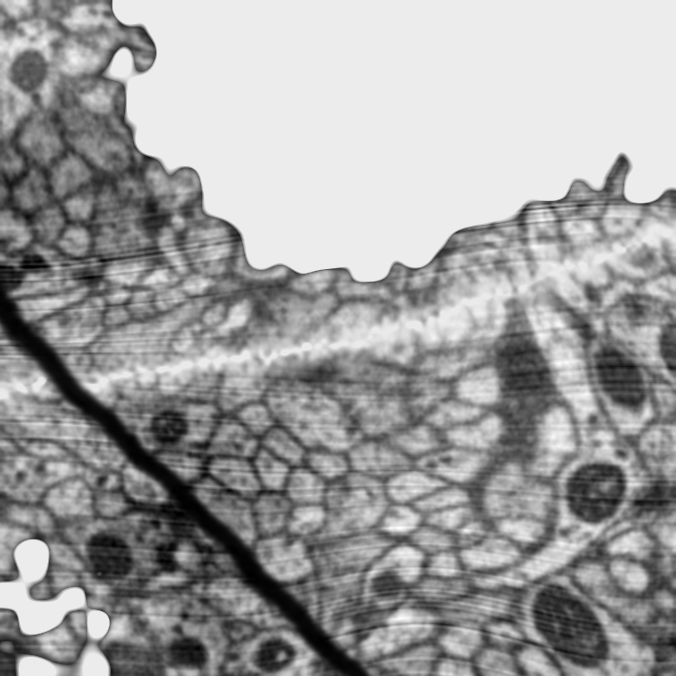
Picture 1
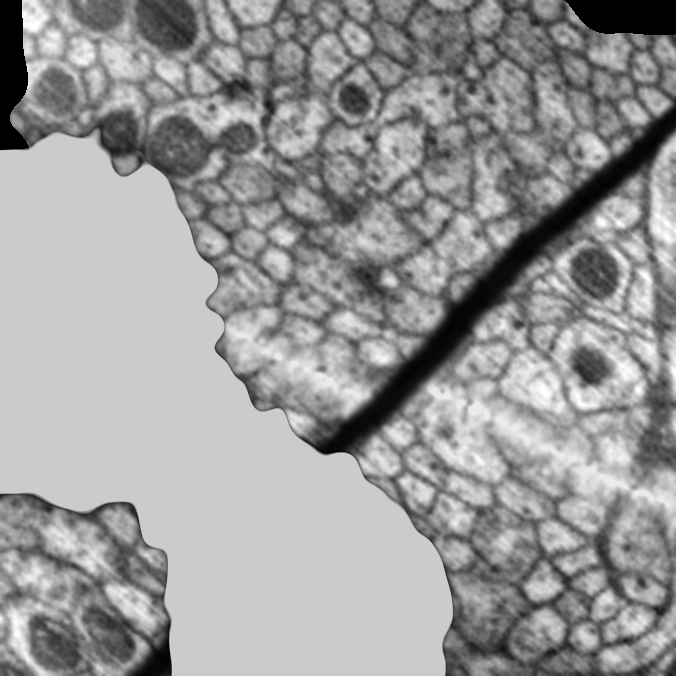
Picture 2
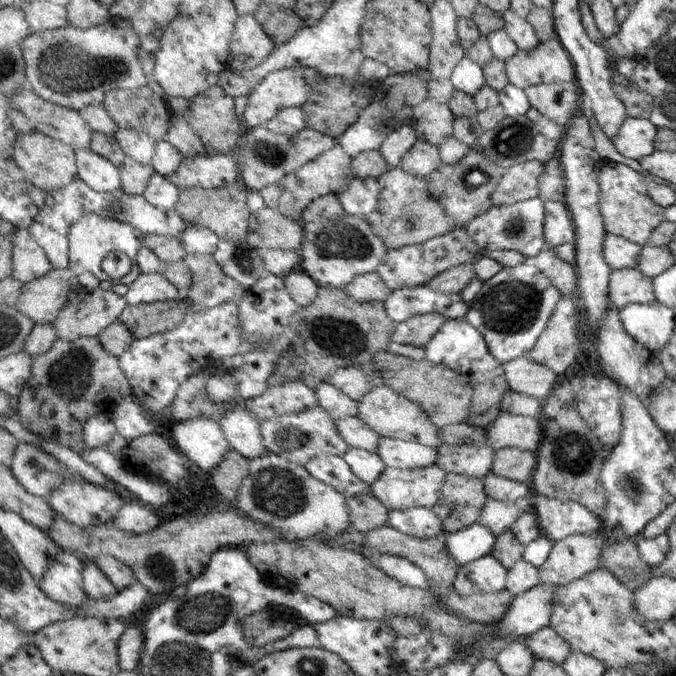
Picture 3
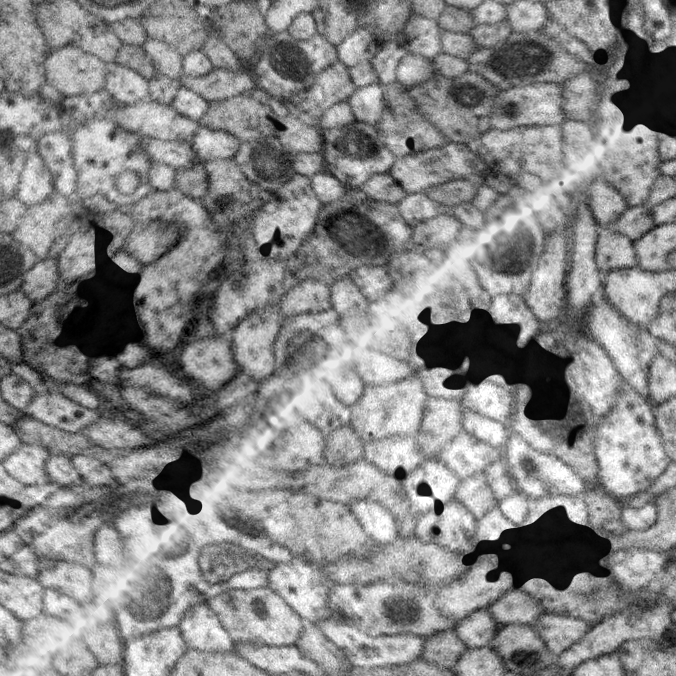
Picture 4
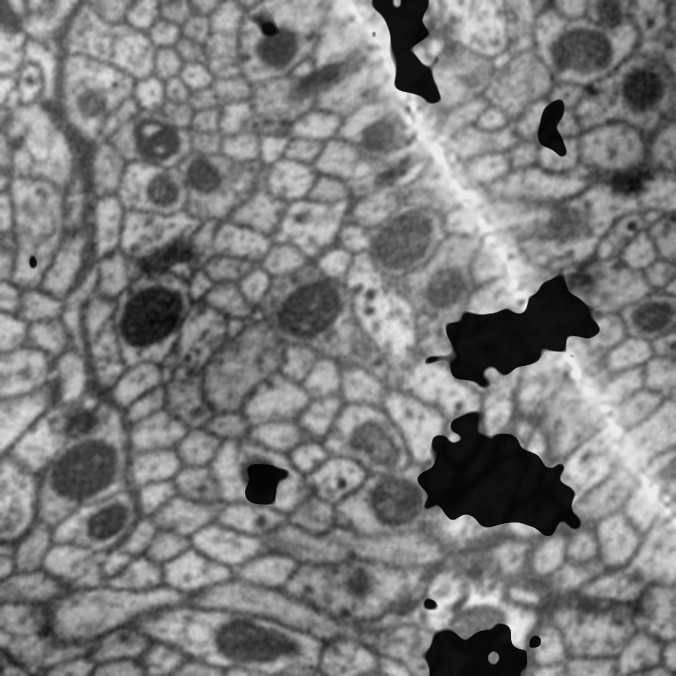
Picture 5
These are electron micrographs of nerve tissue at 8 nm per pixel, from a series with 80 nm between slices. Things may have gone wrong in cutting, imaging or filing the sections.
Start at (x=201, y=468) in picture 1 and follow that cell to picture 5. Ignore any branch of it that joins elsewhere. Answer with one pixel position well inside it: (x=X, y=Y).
(x=425, y=430)

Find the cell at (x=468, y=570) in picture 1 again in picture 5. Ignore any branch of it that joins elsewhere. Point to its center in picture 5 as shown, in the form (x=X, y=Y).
(x=74, y=566)

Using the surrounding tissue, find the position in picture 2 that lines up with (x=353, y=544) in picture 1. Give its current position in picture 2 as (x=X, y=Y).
(x=498, y=592)

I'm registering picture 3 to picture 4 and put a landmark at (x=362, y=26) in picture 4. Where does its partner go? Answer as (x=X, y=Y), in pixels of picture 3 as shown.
(x=366, y=112)

